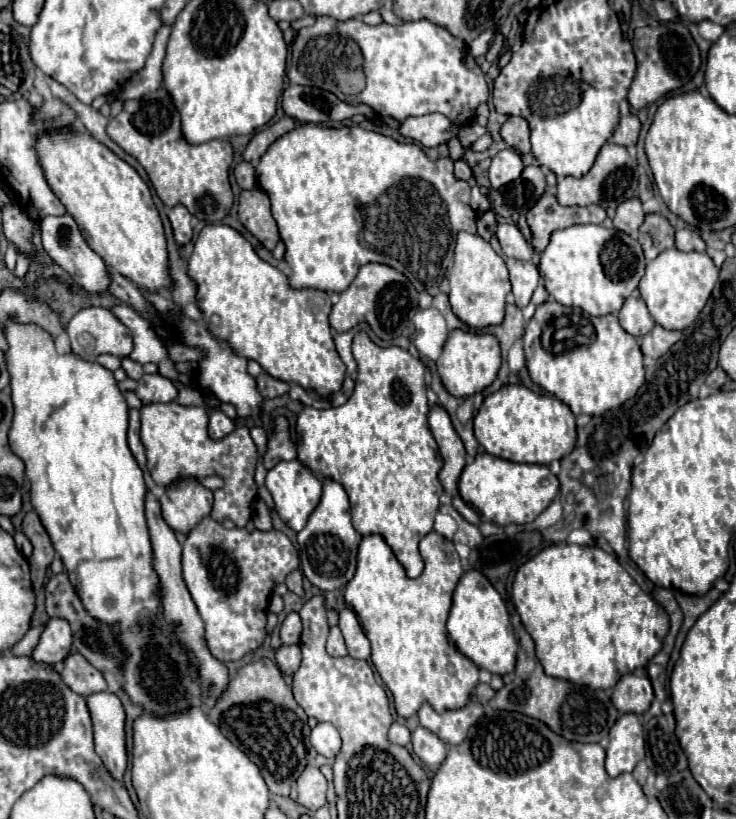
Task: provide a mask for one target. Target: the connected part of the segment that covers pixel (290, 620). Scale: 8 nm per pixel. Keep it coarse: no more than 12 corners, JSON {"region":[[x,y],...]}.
{"region":[[288,613],[282,627],[282,645],[298,645],[302,621],[298,613]]}

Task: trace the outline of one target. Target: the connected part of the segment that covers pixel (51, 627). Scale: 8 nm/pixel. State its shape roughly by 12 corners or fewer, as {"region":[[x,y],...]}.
{"region":[[50,619],[32,651],[40,663],[62,661],[72,647],[70,625]]}

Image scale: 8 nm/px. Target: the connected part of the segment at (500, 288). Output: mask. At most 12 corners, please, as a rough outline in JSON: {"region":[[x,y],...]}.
{"region":[[458,233],[450,305],[470,329],[500,325],[508,269]]}

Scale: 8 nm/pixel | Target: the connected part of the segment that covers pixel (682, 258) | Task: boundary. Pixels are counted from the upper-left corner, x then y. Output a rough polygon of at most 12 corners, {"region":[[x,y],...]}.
{"region":[[666,249],[638,289],[658,325],[684,331],[718,269],[706,253]]}

